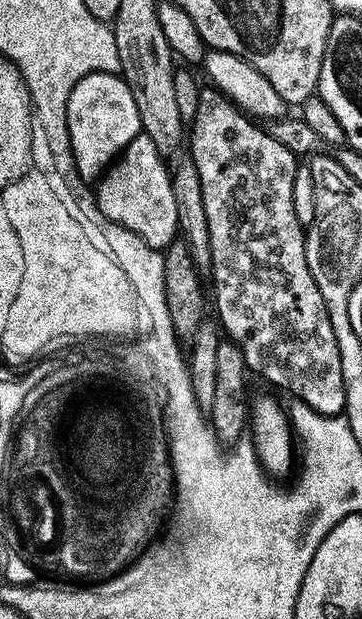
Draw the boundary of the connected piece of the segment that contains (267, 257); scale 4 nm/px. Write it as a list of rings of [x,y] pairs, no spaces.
[[[214,87],[200,90],[198,107],[189,130],[187,148],[195,159],[195,167],[199,167],[203,211],[210,231],[211,281],[213,293],[217,296],[215,317],[224,336],[242,349],[245,367],[250,374],[258,373],[263,380],[286,389],[293,399],[311,407],[319,415],[342,416],[345,388],[343,366],[339,364],[339,343],[335,343],[335,331],[331,331],[331,319],[323,295],[319,295],[319,287],[315,287],[315,279],[311,279],[307,267],[305,229],[299,219],[295,219],[292,188],[298,158]]]

